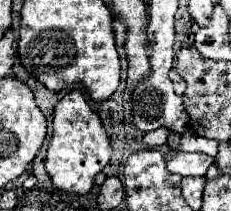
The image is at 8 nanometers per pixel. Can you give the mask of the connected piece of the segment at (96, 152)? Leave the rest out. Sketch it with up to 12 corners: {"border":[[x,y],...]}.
{"border":[[81,90],[53,112],[45,170],[55,188],[89,194],[111,160]]}

